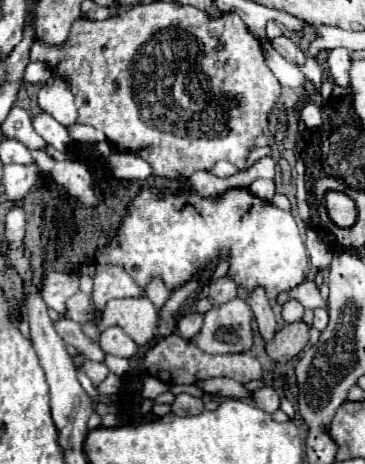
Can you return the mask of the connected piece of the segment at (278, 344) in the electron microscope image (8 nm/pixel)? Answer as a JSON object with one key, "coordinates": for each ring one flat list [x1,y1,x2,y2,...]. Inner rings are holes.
{"coordinates":[[303,322,285,324,271,342,265,344,267,356,273,362,289,362,293,360,309,342,309,326]]}

